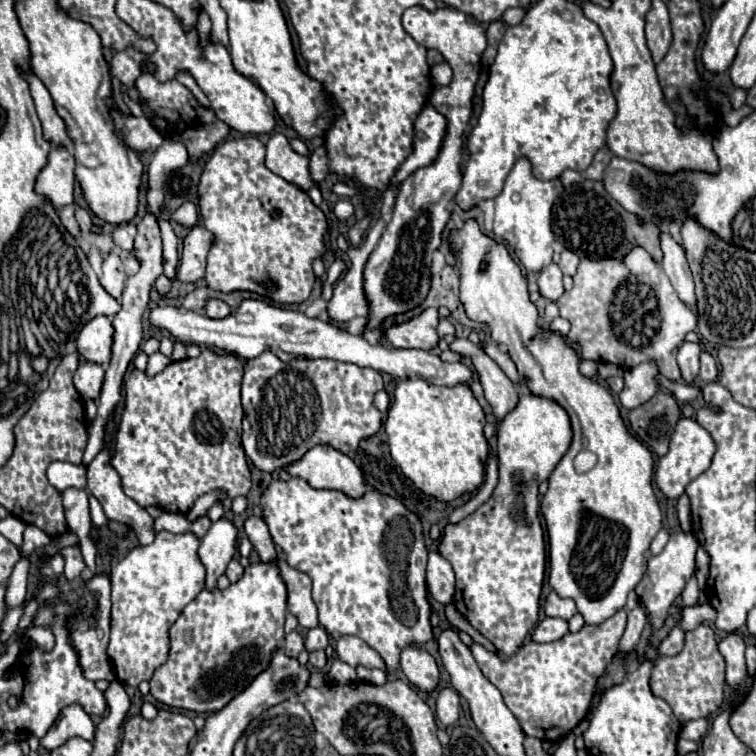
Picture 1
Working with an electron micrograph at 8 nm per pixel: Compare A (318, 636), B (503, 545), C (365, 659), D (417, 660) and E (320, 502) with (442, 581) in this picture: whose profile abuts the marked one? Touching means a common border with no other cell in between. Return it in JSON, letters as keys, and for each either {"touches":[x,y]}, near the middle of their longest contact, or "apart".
{"A":"apart","B":{"touches":[452,571]},"C":"apart","D":"apart","E":{"touches":[425,576]}}

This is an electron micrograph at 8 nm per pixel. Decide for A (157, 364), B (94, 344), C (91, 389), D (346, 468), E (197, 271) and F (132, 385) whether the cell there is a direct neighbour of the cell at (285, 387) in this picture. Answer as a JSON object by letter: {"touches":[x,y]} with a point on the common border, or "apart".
{"A":"apart","B":"apart","C":"apart","D":{"touches":[313,447]},"E":"apart","F":{"touches":[243,412]}}

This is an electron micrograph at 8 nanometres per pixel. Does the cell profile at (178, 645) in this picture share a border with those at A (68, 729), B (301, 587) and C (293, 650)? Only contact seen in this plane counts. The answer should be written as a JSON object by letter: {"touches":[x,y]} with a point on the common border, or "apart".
{"A":"apart","B":{"touches":[284,585]},"C":{"touches":[283,640]}}

